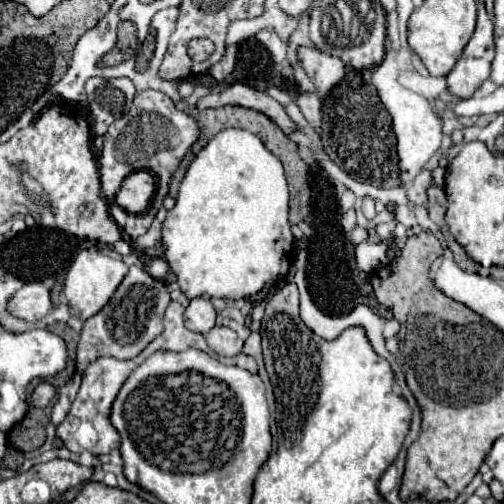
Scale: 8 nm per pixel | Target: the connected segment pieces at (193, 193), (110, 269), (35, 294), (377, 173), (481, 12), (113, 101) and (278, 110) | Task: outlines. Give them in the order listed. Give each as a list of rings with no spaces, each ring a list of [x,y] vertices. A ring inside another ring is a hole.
[[[228,128],[218,132],[192,160],[192,164],[188,166],[186,176],[180,182],[180,190],[176,196],[176,204],[172,210],[168,210],[166,220],[162,222],[162,246],[164,246],[164,258],[170,264],[170,270],[176,274],[178,286],[182,290],[182,294],[188,300],[206,296],[206,298],[224,298],[224,300],[240,300],[240,298],[248,298],[254,296],[270,286],[274,286],[280,278],[286,276],[288,268],[290,268],[290,254],[292,254],[292,244],[294,244],[294,236],[290,232],[290,222],[288,222],[288,182],[284,176],[284,168],[282,162],[262,144],[262,140],[242,128]]]
[[[92,247],[80,251],[70,263],[64,282],[64,294],[70,306],[70,314],[80,320],[88,320],[90,316],[98,314],[98,310],[106,306],[126,274],[128,266],[118,257],[102,254],[101,248]]]
[[[28,282],[10,300],[10,312],[24,320],[42,320],[52,310],[50,290],[42,282]]]
[[[348,70],[346,76],[342,78],[342,82],[338,82],[338,86],[334,86],[334,90],[330,90],[330,94],[326,94],[326,98],[322,102],[322,134],[320,134],[320,138],[322,138],[324,150],[330,156],[330,160],[338,168],[342,168],[350,178],[354,178],[358,182],[370,182],[378,188],[398,186],[398,150],[396,150],[396,138],[394,138],[390,114],[382,106],[374,84],[362,72]]]
[[[478,2],[478,24],[466,44],[460,60],[446,76],[448,90],[460,98],[470,98],[478,86],[490,76],[490,64],[494,60],[494,16],[486,10],[484,2]]]
[[[90,78],[86,82],[86,100],[94,118],[94,130],[96,134],[106,134],[108,126],[118,120],[122,114],[126,114],[126,96],[128,92],[132,92],[132,100],[134,100],[134,84],[128,78]]]
[[[232,84],[226,90],[222,90],[220,94],[210,94],[202,100],[198,100],[196,108],[204,110],[204,108],[220,108],[220,106],[244,106],[244,108],[252,108],[258,110],[262,114],[266,114],[272,122],[276,122],[286,134],[298,130],[298,124],[290,120],[290,116],[286,114],[286,110],[268,94],[254,90],[250,86],[244,84]]]

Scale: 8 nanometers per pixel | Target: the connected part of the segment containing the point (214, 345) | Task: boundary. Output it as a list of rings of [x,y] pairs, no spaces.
[[[214,326],[208,334],[206,334],[206,342],[208,346],[220,354],[220,356],[236,356],[242,350],[242,340],[238,338],[238,334],[226,326]]]

